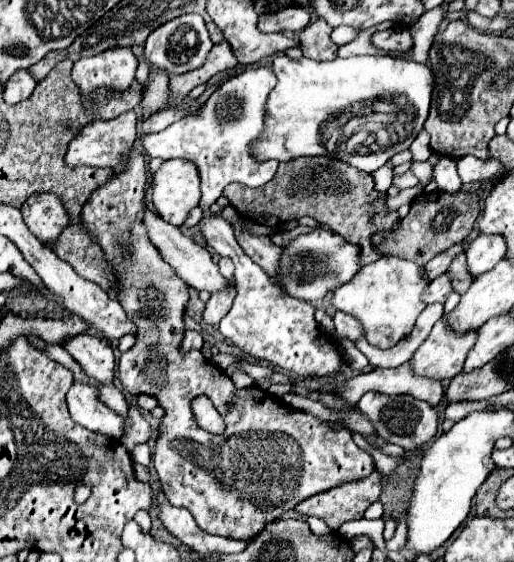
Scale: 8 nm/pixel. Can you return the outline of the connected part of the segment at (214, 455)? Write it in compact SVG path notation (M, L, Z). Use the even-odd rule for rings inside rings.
M133 147L129 153L129 169L121 175L113 175L109 183L93 191L89 201L83 205L81 221L91 239L95 239L101 249L105 251L107 263L113 267L113 275L117 279L119 287L119 303L133 319L133 323L139 327L137 343L133 349L121 355L119 359L119 381L125 391L131 395L153 395L159 401L159 407L165 409L165 417L159 425L159 435L155 441L153 451L153 465L159 475L161 487L165 495L169 497L171 505L185 507L195 517L197 525L203 531L209 531L213 535L229 537L247 541L259 535L259 531L265 527L265 523L275 521L285 511L293 509L297 503L305 501L311 495L317 495L321 491L329 491L341 483L357 481L367 477L373 471L373 457L359 449L353 443L351 431L321 421L305 411L291 411L277 399L273 399L271 393L261 391L259 387L247 387L247 389L235 389L233 381L227 377L225 371L221 371L217 365L211 367L211 363L199 350L191 353L183 353L177 343L177 335L185 333L183 327L183 313L185 305L189 301L189 287L175 275L175 271L161 259L159 251L151 245L147 239L145 227L141 223L143 219L143 185L145 185L145 159L143 155ZM199 395L207 395L217 411L225 419L225 435L215 435L203 431L191 411L191 401Z

